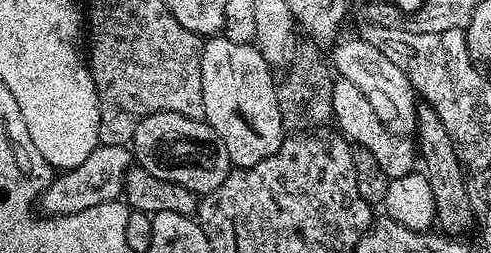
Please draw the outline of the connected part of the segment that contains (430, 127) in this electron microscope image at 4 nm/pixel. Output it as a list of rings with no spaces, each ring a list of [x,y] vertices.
[[[418,103],[415,144],[424,173],[431,186],[431,194],[435,198],[436,225],[438,229],[448,237],[463,236],[470,227],[475,224],[475,215],[471,208],[470,197],[467,195],[465,175],[455,154],[454,144],[451,143],[451,136],[447,133],[438,113],[425,103]]]

